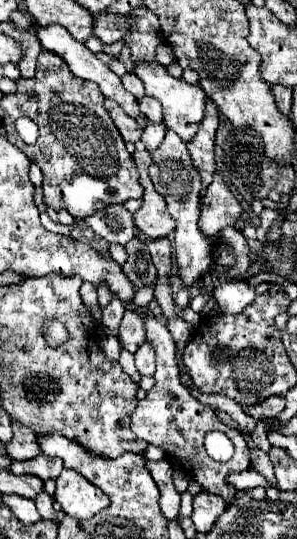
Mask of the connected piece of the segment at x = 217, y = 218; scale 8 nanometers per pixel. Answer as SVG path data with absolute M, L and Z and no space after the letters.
M215 172L213 182L207 186L201 200L201 218L199 230L205 238L213 238L219 230L233 226L243 216L243 208L225 186L219 172Z

